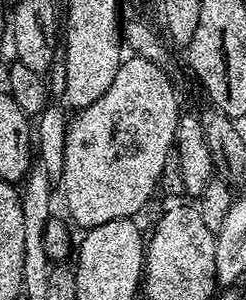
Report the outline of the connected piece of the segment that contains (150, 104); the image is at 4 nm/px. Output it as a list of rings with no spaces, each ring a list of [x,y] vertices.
[[[127,57],[116,72],[116,80],[112,80],[112,88],[108,88],[108,92],[104,92],[96,104],[88,104],[88,108],[77,111],[69,119],[60,185],[66,210],[70,213],[69,221],[75,227],[89,228],[108,224],[108,220],[134,218],[145,208],[154,190],[156,194],[159,189],[164,164],[174,150],[180,117],[178,94],[162,69],[159,63],[149,62],[146,58]]]

